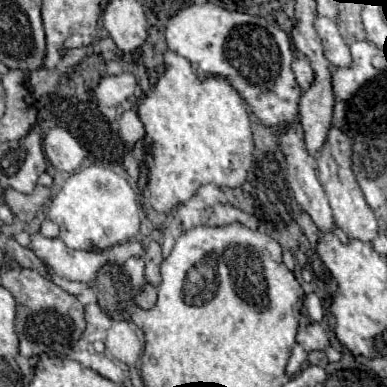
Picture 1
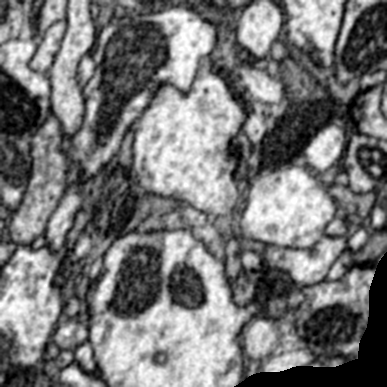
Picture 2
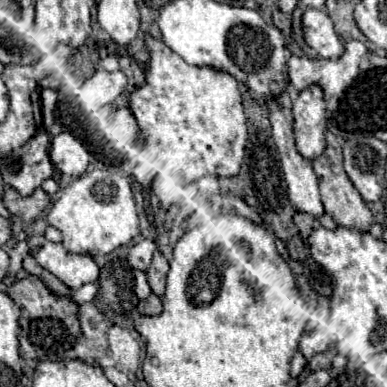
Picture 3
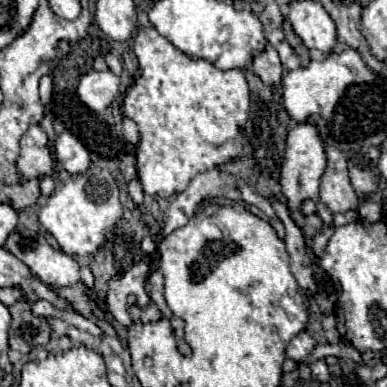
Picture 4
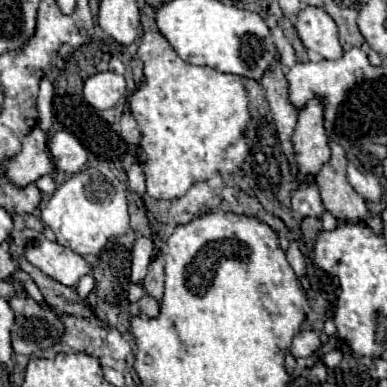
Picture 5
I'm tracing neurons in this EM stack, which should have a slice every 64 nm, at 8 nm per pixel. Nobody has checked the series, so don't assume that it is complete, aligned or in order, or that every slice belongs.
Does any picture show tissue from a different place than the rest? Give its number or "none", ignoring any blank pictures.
none

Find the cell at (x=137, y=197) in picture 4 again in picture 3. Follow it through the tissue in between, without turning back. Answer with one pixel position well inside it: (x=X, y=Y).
(x=143, y=173)

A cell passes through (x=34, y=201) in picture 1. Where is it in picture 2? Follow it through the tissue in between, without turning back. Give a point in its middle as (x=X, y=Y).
(x=356, y=207)

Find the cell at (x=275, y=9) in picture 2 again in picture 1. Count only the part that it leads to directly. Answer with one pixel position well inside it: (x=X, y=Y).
(x=124, y=19)

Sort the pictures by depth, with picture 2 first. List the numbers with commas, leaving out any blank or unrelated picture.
2, 1, 3, 5, 4

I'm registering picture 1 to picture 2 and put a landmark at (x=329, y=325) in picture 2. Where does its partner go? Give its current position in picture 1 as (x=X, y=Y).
(x=57, y=325)

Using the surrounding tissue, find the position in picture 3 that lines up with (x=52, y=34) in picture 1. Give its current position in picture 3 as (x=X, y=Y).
(x=46, y=32)

